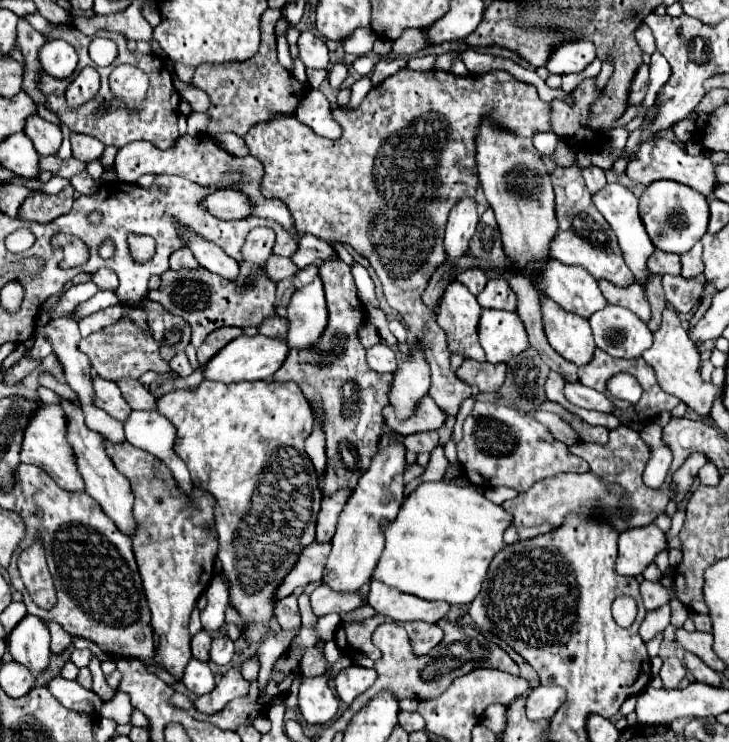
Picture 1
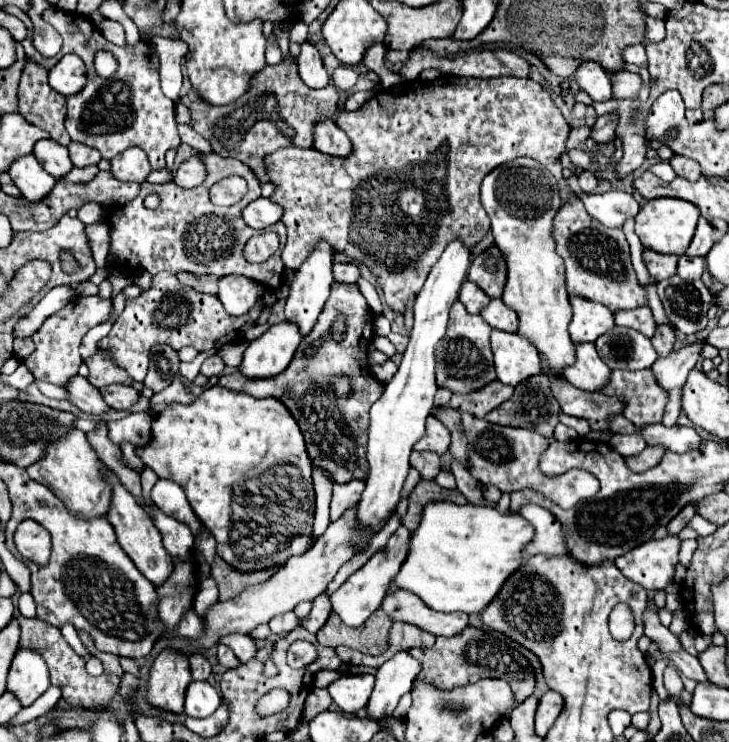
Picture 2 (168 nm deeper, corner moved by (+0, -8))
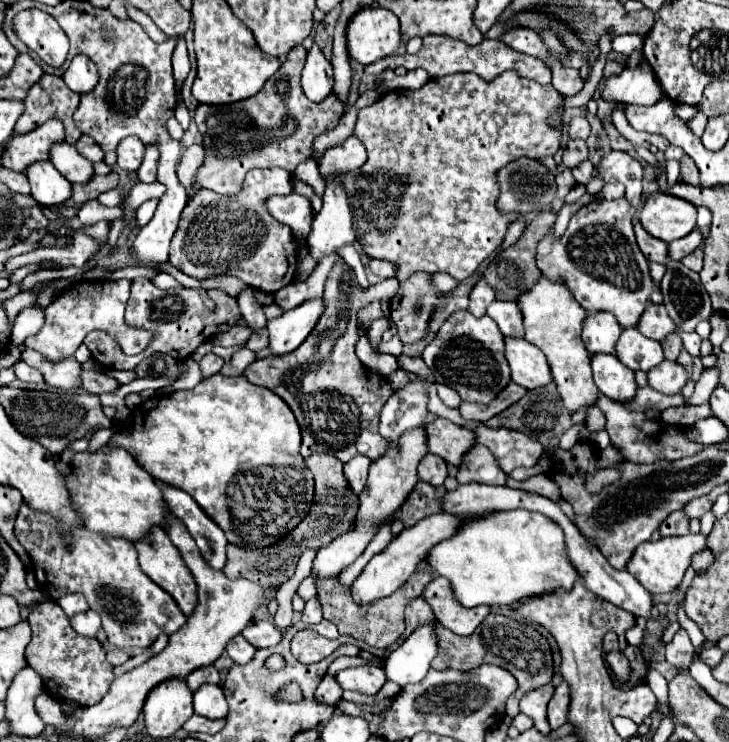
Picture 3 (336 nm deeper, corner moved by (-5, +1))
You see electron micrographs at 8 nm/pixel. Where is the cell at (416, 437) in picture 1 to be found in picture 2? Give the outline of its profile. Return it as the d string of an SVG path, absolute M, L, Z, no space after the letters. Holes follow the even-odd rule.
M413 451L411 453L411 467L415 467L425 481L433 481L441 471L439 457L431 451Z

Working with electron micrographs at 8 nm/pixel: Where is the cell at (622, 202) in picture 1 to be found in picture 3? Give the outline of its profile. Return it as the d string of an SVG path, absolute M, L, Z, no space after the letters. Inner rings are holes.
M679 328L675 332L681 337L684 348L694 357L700 355L702 338L696 333L687 333Z

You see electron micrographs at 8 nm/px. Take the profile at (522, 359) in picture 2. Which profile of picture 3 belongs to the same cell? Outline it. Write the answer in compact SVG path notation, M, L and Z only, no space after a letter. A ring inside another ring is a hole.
M508 336L506 344L506 360L512 370L512 380L524 388L540 388L552 380L548 360L538 346L530 344L524 338Z

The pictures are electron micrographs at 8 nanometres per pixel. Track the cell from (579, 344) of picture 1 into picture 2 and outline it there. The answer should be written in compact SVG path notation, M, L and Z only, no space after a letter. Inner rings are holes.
M583 343L575 347L577 361L565 369L565 379L583 391L601 391L611 377L611 369L599 359L593 343Z

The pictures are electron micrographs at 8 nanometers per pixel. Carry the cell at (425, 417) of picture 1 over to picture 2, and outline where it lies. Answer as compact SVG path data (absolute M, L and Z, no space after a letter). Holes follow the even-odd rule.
M429 417L427 433L421 437L421 441L415 443L415 449L417 451L433 451L433 453L437 453L441 457L443 453L447 453L449 443L451 443L449 429L439 419Z

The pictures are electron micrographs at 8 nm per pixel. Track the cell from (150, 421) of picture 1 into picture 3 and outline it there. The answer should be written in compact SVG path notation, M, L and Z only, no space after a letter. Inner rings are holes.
M102 428L102 430L98 430L94 434L94 438L90 440L90 446L88 448L100 448L100 444L108 442L112 438L112 434L114 434L114 428Z

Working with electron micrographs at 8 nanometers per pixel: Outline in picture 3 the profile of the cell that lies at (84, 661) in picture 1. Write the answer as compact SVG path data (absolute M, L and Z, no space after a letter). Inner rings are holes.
M110 646L108 652L106 652L106 660L108 660L110 664L114 664L114 666L124 664L128 658L130 658L130 654L124 652L124 650L120 650L120 648L112 648L112 646Z

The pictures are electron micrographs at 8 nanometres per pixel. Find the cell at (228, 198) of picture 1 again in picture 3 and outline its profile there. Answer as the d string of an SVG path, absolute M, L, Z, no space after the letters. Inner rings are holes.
M286 194L286 196L270 196L264 202L270 216L274 216L278 222L290 226L296 230L296 234L306 240L308 228L312 224L312 204L308 198L298 194Z

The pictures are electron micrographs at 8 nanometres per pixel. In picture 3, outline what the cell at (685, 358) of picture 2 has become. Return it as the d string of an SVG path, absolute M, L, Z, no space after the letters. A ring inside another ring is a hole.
M662 360L648 372L648 384L662 394L680 394L688 382L686 368L676 360Z

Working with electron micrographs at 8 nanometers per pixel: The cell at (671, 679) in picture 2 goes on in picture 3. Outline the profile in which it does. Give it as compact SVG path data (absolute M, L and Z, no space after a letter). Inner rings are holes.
M682 628L674 634L672 642L666 644L666 660L678 668L678 670L688 670L688 664L692 662L692 654L694 654L694 646Z

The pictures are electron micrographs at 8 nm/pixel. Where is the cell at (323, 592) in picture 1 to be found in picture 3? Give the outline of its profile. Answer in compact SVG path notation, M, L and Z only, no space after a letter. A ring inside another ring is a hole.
M442 512L442 514L432 514L432 516L416 522L410 528L404 528L398 536L392 538L392 542L388 544L386 550L376 554L366 564L362 574L354 580L354 584L350 588L354 602L360 606L366 606L366 604L372 604L372 602L396 592L412 576L416 564L420 560L424 560L424 556L428 554L428 548L432 548L432 544L438 544L438 540L446 540L448 536L452 536L456 532L460 520L462 520L460 516L452 516L448 512Z

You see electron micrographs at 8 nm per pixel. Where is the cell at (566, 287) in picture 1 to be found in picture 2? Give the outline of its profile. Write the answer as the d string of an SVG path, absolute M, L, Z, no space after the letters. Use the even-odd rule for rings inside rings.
M571 297L573 319L569 325L569 335L575 345L579 343L595 343L607 329L611 329L613 313L599 303L587 301L583 297Z

